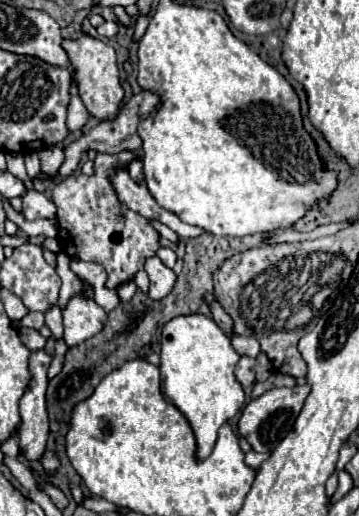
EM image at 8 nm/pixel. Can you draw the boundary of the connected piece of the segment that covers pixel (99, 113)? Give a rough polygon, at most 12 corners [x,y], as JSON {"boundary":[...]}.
{"boundary":[[84,32],[64,38],[88,112],[116,116],[124,90],[114,48]]}

